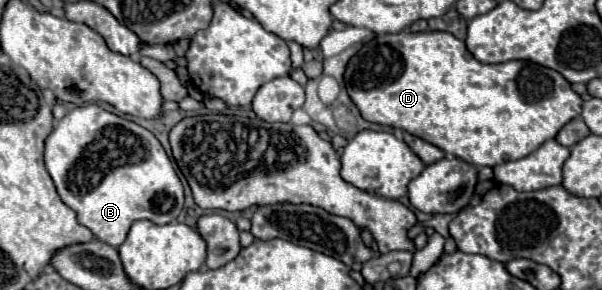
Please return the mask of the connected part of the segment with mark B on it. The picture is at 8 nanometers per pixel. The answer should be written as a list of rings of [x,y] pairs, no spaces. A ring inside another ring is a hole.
[[[86,103],[66,113],[52,129],[44,145],[44,161],[58,195],[62,201],[76,211],[78,223],[88,227],[100,241],[120,247],[134,221],[148,219],[158,225],[176,221],[184,207],[184,187],[168,159],[160,141],[144,127],[122,119],[96,103]]]

